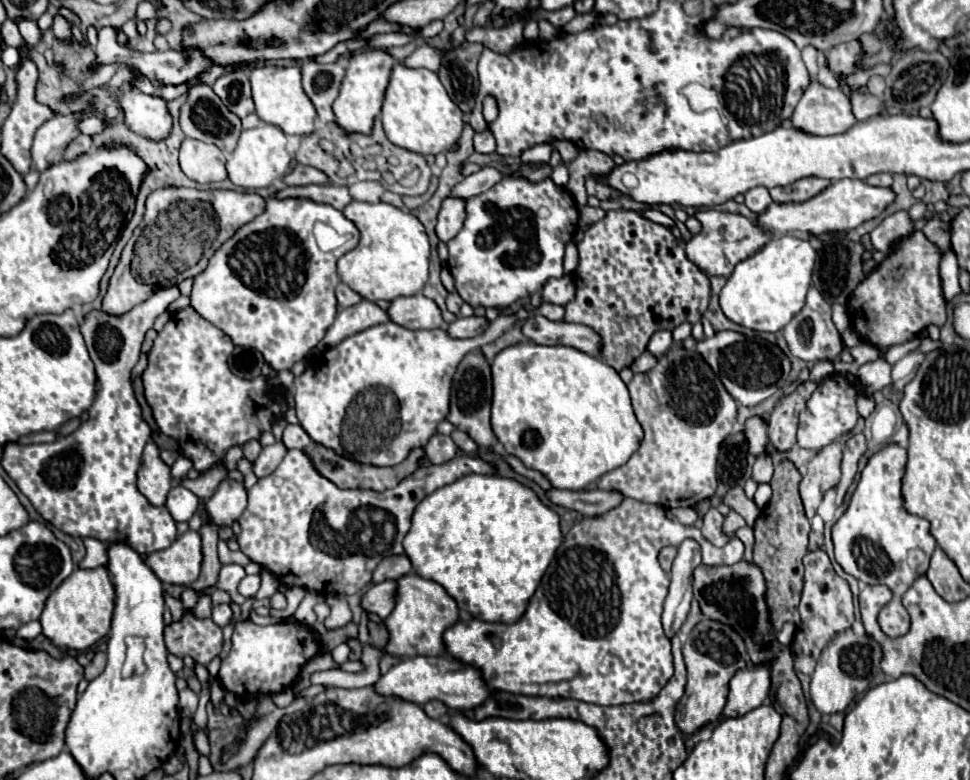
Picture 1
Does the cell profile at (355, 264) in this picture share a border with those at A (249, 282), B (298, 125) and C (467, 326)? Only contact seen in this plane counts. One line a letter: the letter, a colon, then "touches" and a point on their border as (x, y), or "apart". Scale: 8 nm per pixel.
A: touches (350, 220)
B: apart
C: apart

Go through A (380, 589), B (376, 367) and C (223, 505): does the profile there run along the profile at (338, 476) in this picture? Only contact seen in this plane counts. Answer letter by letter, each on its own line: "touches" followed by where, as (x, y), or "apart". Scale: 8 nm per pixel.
A: apart
B: touches (361, 462)
C: apart

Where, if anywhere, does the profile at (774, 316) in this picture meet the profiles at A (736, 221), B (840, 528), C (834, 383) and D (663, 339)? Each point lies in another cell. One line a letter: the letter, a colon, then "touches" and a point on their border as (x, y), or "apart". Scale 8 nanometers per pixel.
A: touches (748, 257)
B: apart
C: apart
D: apart

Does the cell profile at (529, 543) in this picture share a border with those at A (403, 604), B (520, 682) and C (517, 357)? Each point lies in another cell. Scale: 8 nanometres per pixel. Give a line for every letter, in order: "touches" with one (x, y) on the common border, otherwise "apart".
A: touches (441, 587)
B: touches (529, 598)
C: apart

